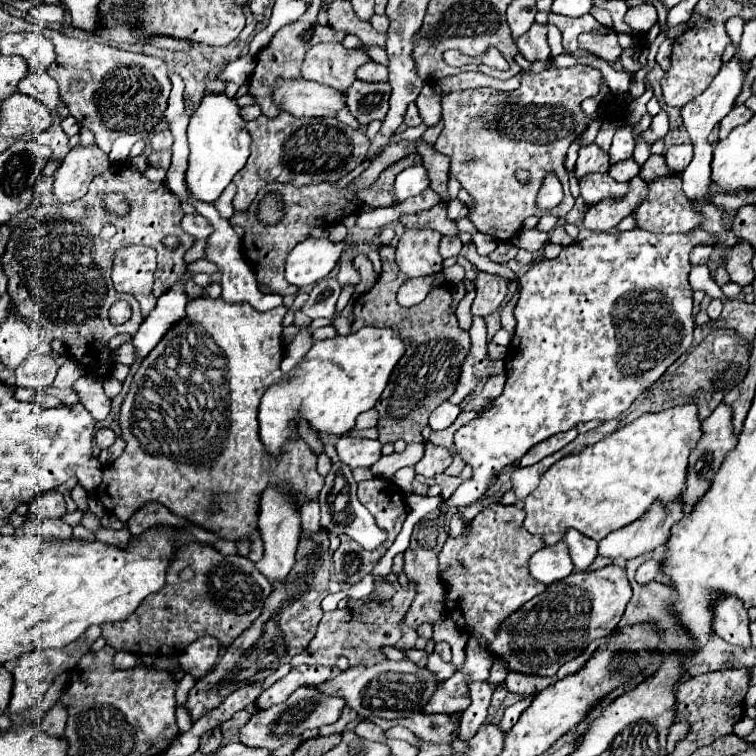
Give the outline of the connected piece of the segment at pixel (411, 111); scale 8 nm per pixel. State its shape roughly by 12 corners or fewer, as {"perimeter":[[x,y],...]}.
{"perimeter":[[415,102],[408,106],[404,122],[408,127],[420,125],[422,119]]}

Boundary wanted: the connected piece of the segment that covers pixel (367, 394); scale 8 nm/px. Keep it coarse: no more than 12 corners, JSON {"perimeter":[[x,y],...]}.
{"perimeter":[[364,326],[314,342],[260,400],[270,456],[298,434],[342,436],[340,462],[368,468],[378,440],[348,436],[402,354]]}

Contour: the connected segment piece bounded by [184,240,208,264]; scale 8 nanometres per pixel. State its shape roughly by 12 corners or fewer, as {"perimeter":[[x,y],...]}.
{"perimeter":[[196,240],[196,244],[184,256],[188,264],[204,258],[206,240]]}

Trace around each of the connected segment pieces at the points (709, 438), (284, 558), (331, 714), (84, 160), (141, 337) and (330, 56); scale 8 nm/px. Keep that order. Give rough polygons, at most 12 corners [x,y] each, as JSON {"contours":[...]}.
{"contours":[[[724,402],[702,422],[690,454],[684,512],[708,490],[736,446]],[[262,494],[264,556],[254,566],[284,584],[300,542],[292,494]],[[306,686],[258,710],[244,746],[276,750],[304,730],[334,724],[344,702]],[[74,146],[54,174],[54,194],[72,202],[108,170],[98,146]],[[180,282],[158,298],[132,338],[142,360],[172,326],[186,318]],[[342,44],[312,46],[302,78],[346,92],[364,60]]]}

